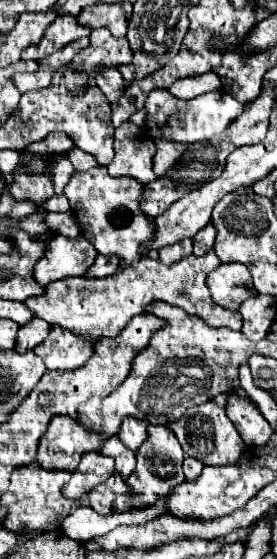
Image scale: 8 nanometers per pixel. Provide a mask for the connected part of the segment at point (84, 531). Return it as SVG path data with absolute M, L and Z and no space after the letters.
M155 503L155 507L147 507L147 511L127 511L127 515L99 515L87 505L79 505L63 523L61 531L79 543L95 537L105 535L119 527L119 523L145 523L147 519L155 519L155 515L163 509L163 503Z

